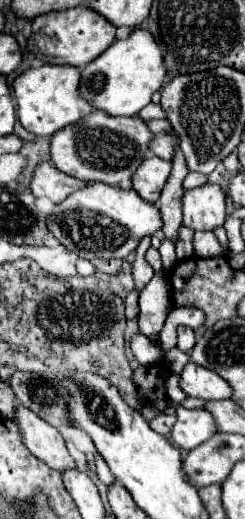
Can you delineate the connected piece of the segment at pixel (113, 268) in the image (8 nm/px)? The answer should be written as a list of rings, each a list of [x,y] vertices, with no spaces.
[[[94,259],[94,267],[106,275],[116,275],[122,269],[122,259],[112,259],[112,261]]]

